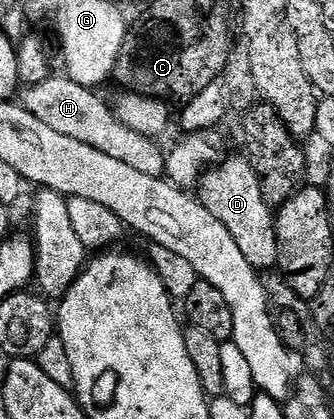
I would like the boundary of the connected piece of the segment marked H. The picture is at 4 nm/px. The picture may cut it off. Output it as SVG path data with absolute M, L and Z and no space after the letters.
M51 75L39 85L23 87L20 92L20 103L27 108L40 122L52 126L56 134L68 134L68 138L76 138L76 142L84 142L84 146L92 146L96 150L104 150L111 158L116 158L126 165L140 170L140 174L162 176L166 170L166 152L158 149L153 139L141 136L136 130L124 126L109 103L98 97L97 91L72 82L65 75Z

